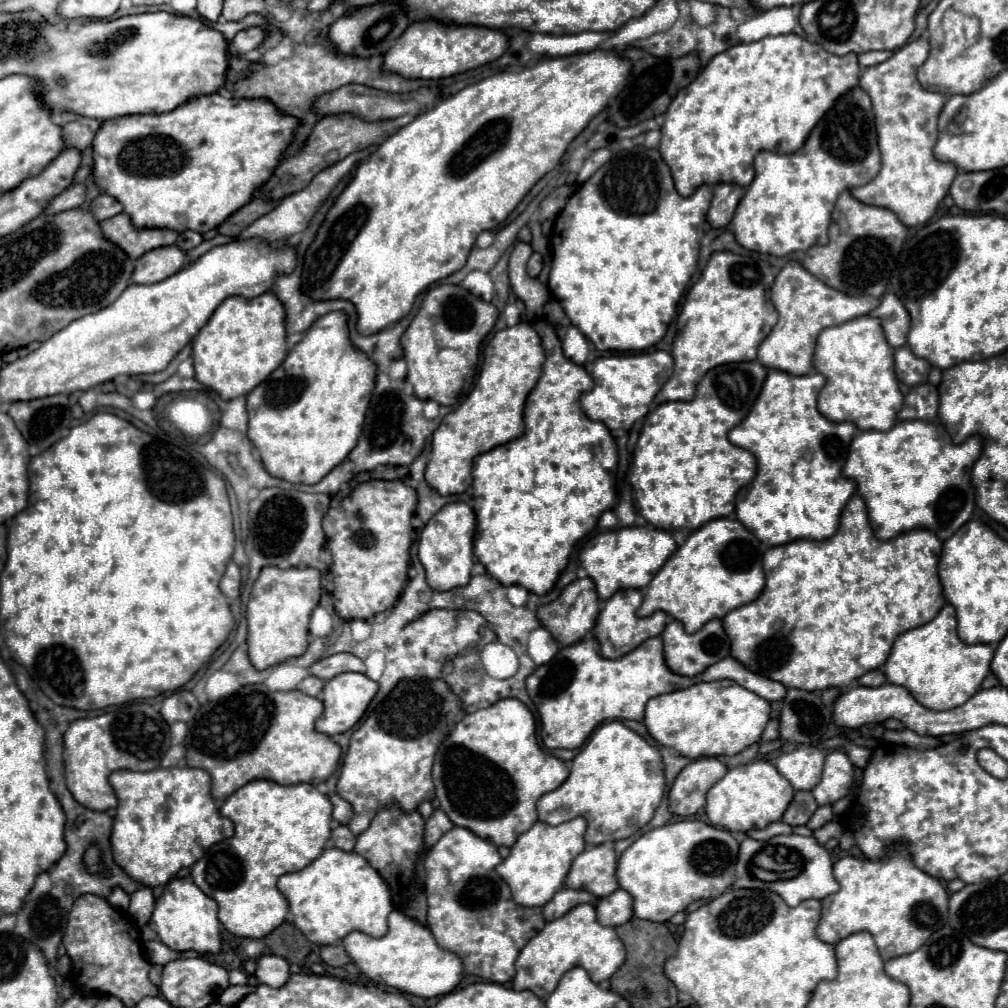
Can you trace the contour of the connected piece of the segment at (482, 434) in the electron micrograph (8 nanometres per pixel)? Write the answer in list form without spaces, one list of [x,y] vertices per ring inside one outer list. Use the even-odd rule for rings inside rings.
[[[520,322],[492,336],[482,352],[482,368],[470,396],[450,414],[432,434],[432,460],[426,466],[426,482],[440,496],[462,494],[472,484],[472,460],[498,444],[506,444],[524,432],[522,410],[528,392],[540,378],[544,366],[544,350],[536,330]]]

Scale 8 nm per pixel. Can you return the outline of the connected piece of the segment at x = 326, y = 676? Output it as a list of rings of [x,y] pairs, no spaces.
[[[334,654],[334,656],[328,656],[328,658],[322,658],[318,660],[316,664],[312,664],[308,668],[308,672],[316,678],[322,678],[322,680],[330,680],[342,672],[366,672],[366,666],[360,658],[356,658],[354,654]]]

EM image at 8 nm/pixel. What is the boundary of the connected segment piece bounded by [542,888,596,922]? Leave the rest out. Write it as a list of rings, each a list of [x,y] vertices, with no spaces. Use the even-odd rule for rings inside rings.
[[[562,888],[556,892],[556,896],[542,908],[542,914],[544,914],[544,920],[546,922],[552,922],[552,920],[558,920],[560,916],[564,916],[568,910],[572,910],[574,906],[578,904],[584,904],[584,902],[590,902],[590,904],[596,904],[596,898],[584,890],[568,890],[568,888]]]

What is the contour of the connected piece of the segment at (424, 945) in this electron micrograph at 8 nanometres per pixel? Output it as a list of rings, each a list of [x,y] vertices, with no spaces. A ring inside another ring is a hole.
[[[400,910],[390,914],[388,932],[382,938],[372,938],[364,932],[350,932],[346,938],[342,938],[342,946],[364,976],[404,994],[414,994],[420,998],[442,996],[452,992],[462,978],[460,958],[448,950],[442,950],[428,928],[408,918]]]

